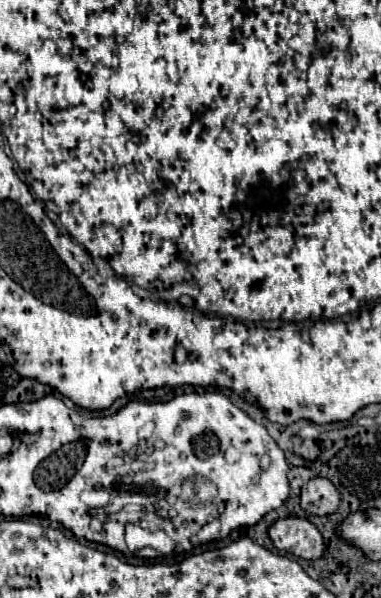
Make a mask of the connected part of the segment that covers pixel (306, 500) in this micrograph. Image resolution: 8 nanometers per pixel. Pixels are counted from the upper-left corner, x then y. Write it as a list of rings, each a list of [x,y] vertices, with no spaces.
[[[315,477],[301,487],[301,509],[309,515],[329,515],[339,507],[339,493],[329,479]]]

